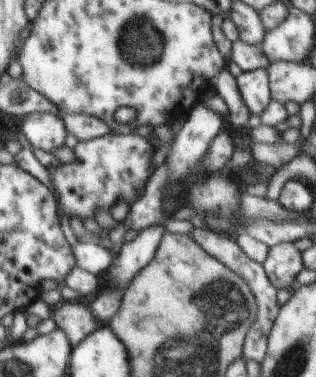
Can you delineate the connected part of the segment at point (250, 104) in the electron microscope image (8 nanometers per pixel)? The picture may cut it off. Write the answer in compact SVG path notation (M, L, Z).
M267 67L243 72L237 82L248 111L260 116L271 100Z

